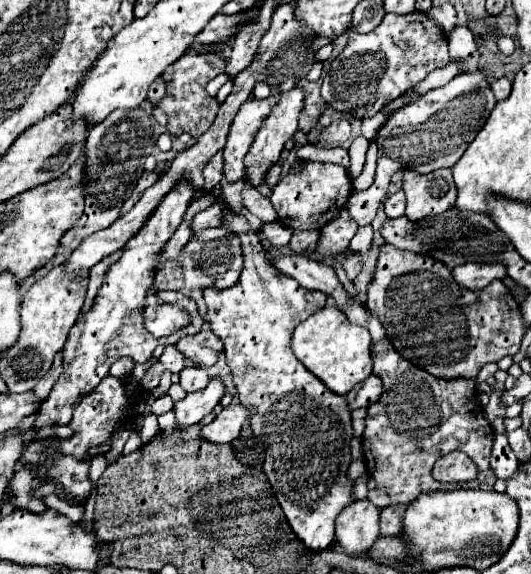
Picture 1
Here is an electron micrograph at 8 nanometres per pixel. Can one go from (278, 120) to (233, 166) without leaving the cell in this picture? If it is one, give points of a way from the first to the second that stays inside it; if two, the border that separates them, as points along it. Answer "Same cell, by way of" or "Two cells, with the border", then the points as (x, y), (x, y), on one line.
Two cells, with the border (245, 179), (246, 154), (252, 147), (253, 139), (255, 139), (261, 123), (269, 116), (269, 111), (271, 111), (273, 105), (277, 104), (279, 93)

